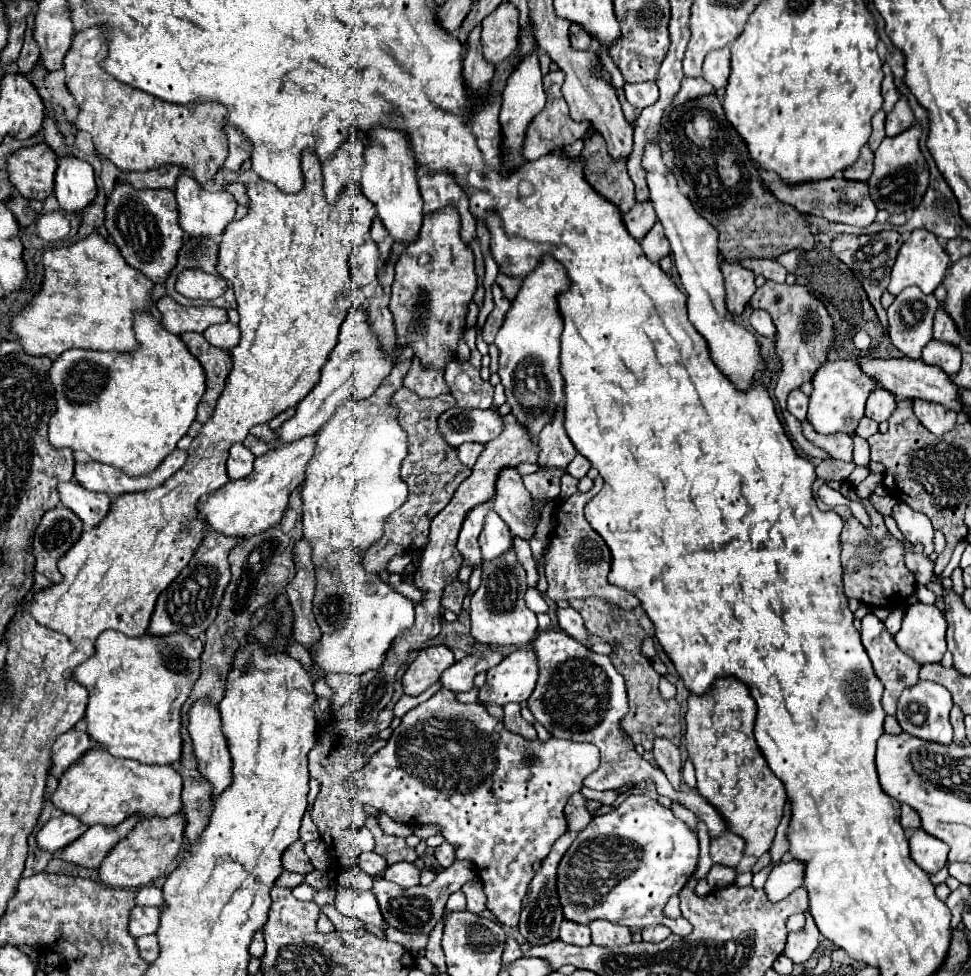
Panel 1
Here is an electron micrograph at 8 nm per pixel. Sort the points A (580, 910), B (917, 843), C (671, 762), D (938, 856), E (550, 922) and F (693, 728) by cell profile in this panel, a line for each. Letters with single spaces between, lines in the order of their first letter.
A
B D
C
E
F

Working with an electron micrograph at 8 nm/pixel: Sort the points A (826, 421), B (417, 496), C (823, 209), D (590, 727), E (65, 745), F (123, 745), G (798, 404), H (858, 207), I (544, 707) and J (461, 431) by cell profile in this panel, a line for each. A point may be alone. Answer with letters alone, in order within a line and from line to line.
A
B
C H
D I
E
F
G
J

